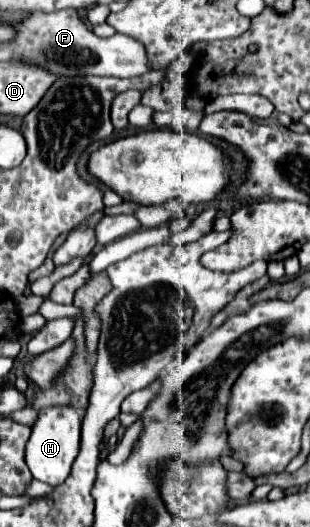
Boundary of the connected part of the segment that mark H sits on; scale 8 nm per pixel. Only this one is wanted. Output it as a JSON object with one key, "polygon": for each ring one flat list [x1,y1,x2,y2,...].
{"polygon":[[55,406,55,408,41,410,25,448,25,462,33,478,47,482,51,486,63,484,71,472,73,460,79,454,79,440,81,440,81,416,77,414,75,408]]}

